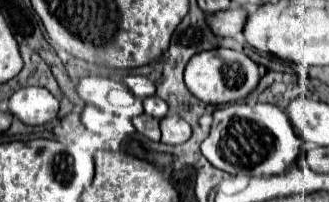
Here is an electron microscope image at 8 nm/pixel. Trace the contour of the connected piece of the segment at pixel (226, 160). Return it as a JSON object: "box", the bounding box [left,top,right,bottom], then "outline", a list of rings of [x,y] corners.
{"box":[201,103,303,177],"outline":[[[233,103],[233,105],[225,105],[225,107],[215,109],[211,133],[201,145],[201,153],[207,157],[207,161],[213,167],[227,171],[231,175],[245,173],[249,177],[261,177],[261,175],[271,177],[271,175],[287,173],[289,167],[301,155],[301,149],[303,149],[303,139],[293,131],[289,117],[277,105],[269,105],[269,103],[257,103],[253,107],[247,103]]]}

